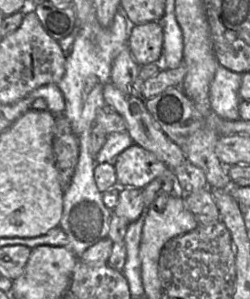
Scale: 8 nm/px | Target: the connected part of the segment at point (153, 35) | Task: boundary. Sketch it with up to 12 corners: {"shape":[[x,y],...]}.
{"shape":[[160,22],[131,26],[130,53],[139,66],[161,60]]}

